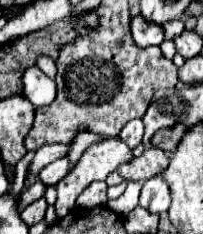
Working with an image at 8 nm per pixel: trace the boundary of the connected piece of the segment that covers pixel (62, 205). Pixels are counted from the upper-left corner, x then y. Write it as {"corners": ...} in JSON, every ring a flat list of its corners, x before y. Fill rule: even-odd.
{"corners":[[118,138,88,146,76,166,68,172,68,176,64,176,64,180,56,184,57,200,54,207,58,218,66,216,74,208,76,198,86,186,90,186,94,180,106,180,112,170,116,170,130,158,132,150]]}

